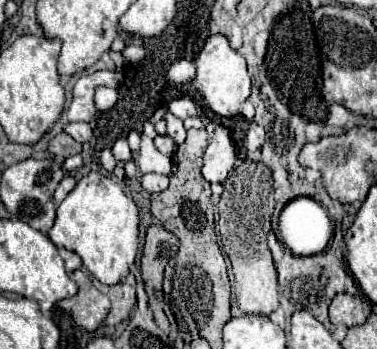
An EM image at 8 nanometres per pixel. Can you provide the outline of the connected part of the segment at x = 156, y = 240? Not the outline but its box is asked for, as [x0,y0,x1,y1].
[141,226,179,332]

